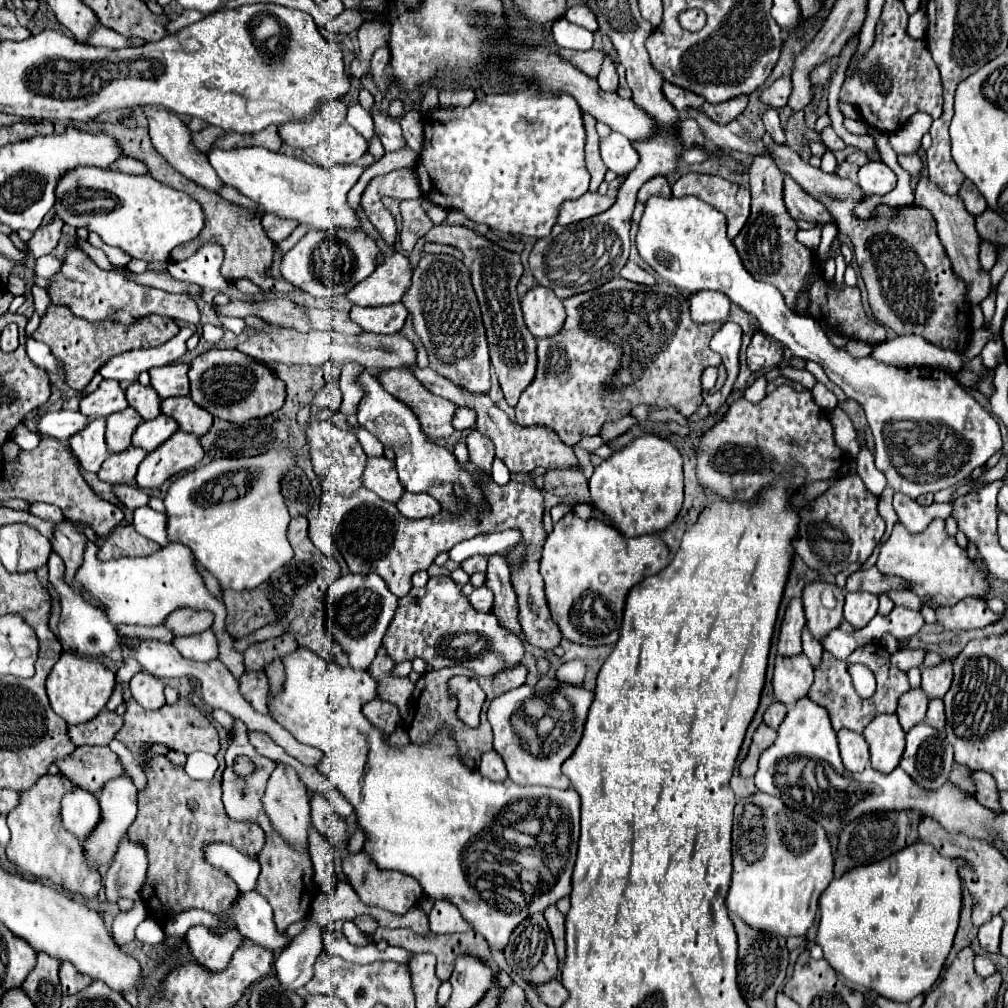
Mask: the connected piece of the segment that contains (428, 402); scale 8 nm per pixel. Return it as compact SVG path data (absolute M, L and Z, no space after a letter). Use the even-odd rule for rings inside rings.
M402 366L402 368L392 368L392 370L382 370L380 372L380 382L382 382L382 386L384 386L386 392L390 392L394 398L398 398L400 402L404 402L406 406L412 408L412 412L416 414L416 418L418 418L418 422L420 422L420 426L422 426L422 430L424 430L424 434L426 434L428 440L436 442L438 438L448 438L454 432L452 418L454 418L454 412L456 412L458 406L454 402L450 402L450 400L438 398L432 392L428 392L414 378L414 374L412 374L410 368Z

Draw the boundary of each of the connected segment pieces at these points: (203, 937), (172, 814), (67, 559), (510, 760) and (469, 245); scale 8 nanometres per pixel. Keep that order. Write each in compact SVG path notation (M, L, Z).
M192 926L184 940L192 952L192 956L206 968L220 972L228 966L232 958L232 950L242 944L242 936L236 932L236 936L216 936L206 926Z
M166 756L144 764L148 778L146 790L140 794L138 816L128 834L148 852L148 878L142 890L142 902L156 920L166 920L174 912L204 908L210 914L222 916L236 900L238 886L222 870L204 860L204 844L226 842L242 854L256 856L264 846L264 832L252 822L234 822L222 806L220 780L192 780L184 768L176 768Z
M62 520L56 524L56 530L50 538L52 544L52 552L56 552L66 566L66 574L64 580L74 586L74 574L82 564L82 556L88 544L86 534L82 532L82 528L70 520Z
M550 684L550 688L560 688L560 692L572 704L574 720L570 724L564 724L564 730L562 728L560 730L554 728L552 734L546 734L548 738L544 740L544 744L536 744L534 750L530 750L530 746L522 744L520 734L514 730L514 724L512 724L514 716L510 716L510 708L512 708L510 706L510 692L498 696L490 704L490 708L488 708L488 722L490 722L492 732L494 732L494 750L502 756L502 760L506 764L506 770L508 770L508 778L512 782L516 782L520 786L536 784L536 786L550 786L550 788L566 790L566 788L570 788L570 782L568 782L568 778L562 776L560 766L568 758L568 754L572 754L572 750L576 750L576 746L580 742L580 734L584 732L584 722L586 722L588 708L592 704L594 692L586 690L584 686L574 686L574 684Z
M434 226L426 234L426 242L438 242L438 244L450 244L462 250L464 258L462 262L470 270L472 286L478 296L480 308L482 308L482 318L484 318L484 328L490 344L490 360L496 370L496 376L500 380L504 398L510 406L516 406L516 400L520 394L526 390L526 386L534 380L536 372L536 338L530 334L522 320L522 310L520 310L520 300L516 294L516 284L522 276L522 262L520 256L514 252L508 252L492 242L488 242L480 234L472 234L472 230L462 228L462 226Z

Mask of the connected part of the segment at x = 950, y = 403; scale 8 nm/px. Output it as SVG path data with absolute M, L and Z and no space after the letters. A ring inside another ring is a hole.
M652 196L648 198L644 206L644 214L638 224L636 234L636 248L644 262L648 262L664 280L674 284L676 288L700 292L700 290L718 290L724 292L734 304L744 308L748 314L756 316L760 322L760 330L766 332L770 338L784 344L796 358L812 360L820 364L826 372L826 376L844 390L844 394L852 400L856 400L864 412L868 426L872 430L874 442L876 442L876 468L886 476L888 484L894 488L894 492L902 492L910 498L918 498L920 494L938 492L942 488L950 488L962 478L970 476L974 468L980 468L988 462L990 456L994 456L1002 448L1002 436L998 422L992 418L990 412L986 412L960 384L954 376L950 376L944 370L936 368L896 368L888 366L884 362L874 362L874 358L854 358L846 352L846 348L836 348L826 332L822 330L820 322L812 316L798 316L794 314L782 294L766 282L754 280L746 268L740 262L740 256L726 236L726 218L716 210L714 206L708 206L700 198L664 198L664 196Z

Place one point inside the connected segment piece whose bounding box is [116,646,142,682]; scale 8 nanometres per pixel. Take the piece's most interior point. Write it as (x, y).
(130, 667)

